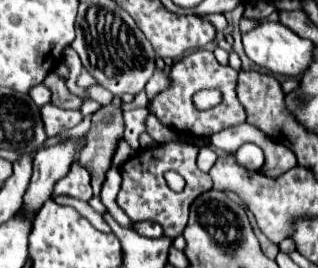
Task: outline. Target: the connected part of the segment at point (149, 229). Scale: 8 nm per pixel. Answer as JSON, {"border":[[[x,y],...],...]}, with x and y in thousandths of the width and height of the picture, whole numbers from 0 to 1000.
{"border":[[[421,828],[415,851],[459,888],[509,888],[509,843],[491,828]]]}

